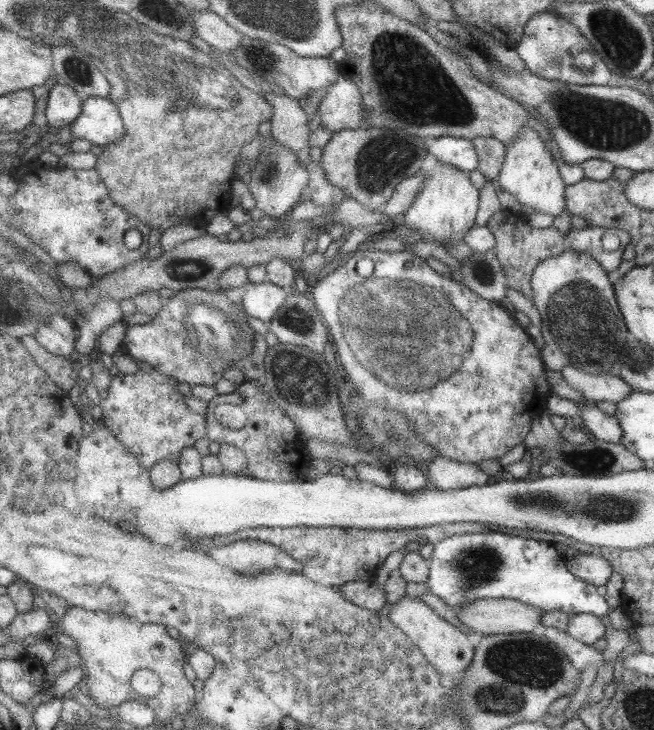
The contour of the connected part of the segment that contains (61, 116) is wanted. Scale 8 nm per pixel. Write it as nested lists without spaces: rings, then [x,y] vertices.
[[[57,83],[51,86],[44,110],[48,130],[71,124],[79,112],[81,100],[70,86]]]

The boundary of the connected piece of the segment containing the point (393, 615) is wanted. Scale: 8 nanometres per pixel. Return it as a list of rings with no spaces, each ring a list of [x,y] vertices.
[[[404,596],[397,603],[391,604],[388,619],[409,638],[409,641],[423,654],[423,657],[435,668],[439,676],[450,674],[458,677],[470,666],[474,650],[465,634],[449,622],[437,616],[423,601]]]

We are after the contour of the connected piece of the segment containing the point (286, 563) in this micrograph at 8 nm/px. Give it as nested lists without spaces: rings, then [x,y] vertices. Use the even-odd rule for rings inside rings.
[[[243,539],[207,550],[211,550],[211,558],[217,564],[227,566],[237,574],[257,576],[273,567],[295,573],[303,570],[301,563],[281,548],[255,539]]]

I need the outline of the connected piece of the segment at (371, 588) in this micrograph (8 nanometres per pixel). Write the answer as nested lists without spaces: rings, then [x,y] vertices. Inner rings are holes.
[[[374,580],[351,581],[338,587],[343,598],[356,604],[359,608],[379,612],[385,604],[385,591]]]

